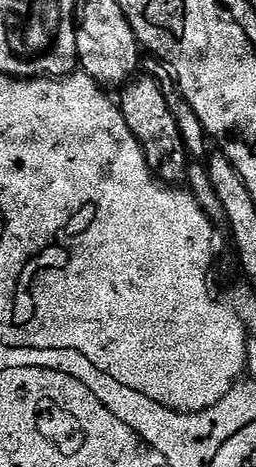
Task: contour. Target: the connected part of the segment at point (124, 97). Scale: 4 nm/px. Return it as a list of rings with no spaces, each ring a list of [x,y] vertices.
[[[140,74],[122,88],[118,96],[119,112],[125,117],[125,125],[137,137],[141,149],[145,153],[145,161],[152,175],[164,185],[179,185],[187,178],[189,154],[178,131],[177,120],[167,107],[164,84],[158,83],[151,75]]]

